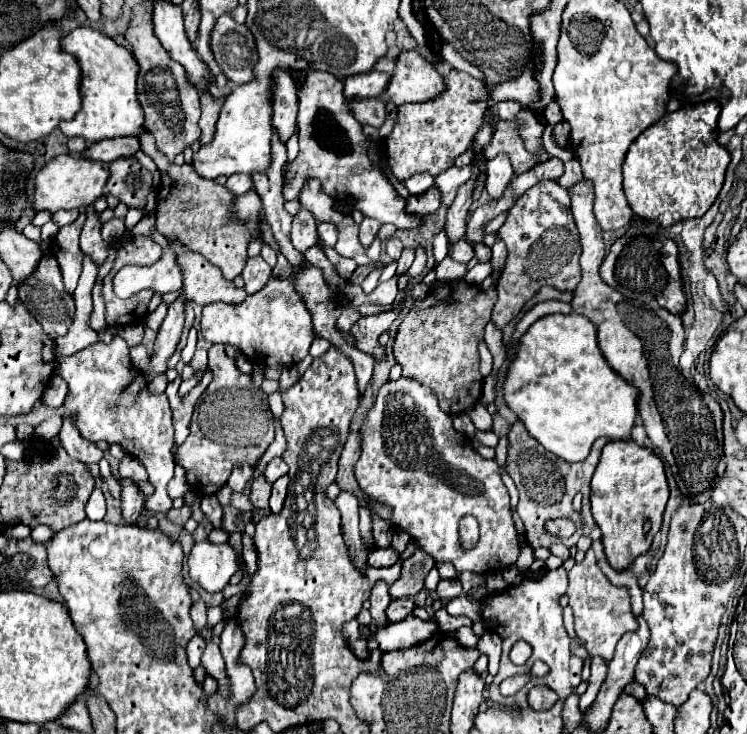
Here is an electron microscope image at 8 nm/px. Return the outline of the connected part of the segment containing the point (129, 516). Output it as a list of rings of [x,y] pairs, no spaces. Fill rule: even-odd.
[[[125,480],[121,482],[123,486],[123,502],[121,502],[121,516],[125,520],[129,520],[131,524],[137,522],[141,510],[143,510],[143,494],[139,490],[137,484],[133,484],[133,480]]]

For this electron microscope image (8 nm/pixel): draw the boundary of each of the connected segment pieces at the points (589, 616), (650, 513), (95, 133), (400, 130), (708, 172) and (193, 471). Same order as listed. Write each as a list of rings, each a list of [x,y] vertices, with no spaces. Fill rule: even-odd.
[[[593,550],[585,552],[585,560],[581,564],[575,564],[569,570],[569,606],[573,608],[575,614],[575,630],[577,636],[585,640],[585,648],[591,656],[603,656],[607,662],[613,658],[615,644],[619,638],[637,628],[637,618],[631,610],[631,596],[629,588],[625,586],[613,586],[605,574],[599,570],[595,562]]]
[[[633,440],[607,442],[591,482],[591,512],[601,530],[601,540],[609,564],[615,570],[625,570],[639,554],[645,554],[653,536],[661,528],[669,486],[663,460],[645,446]],[[651,522],[651,532],[643,532],[643,524]]]
[[[89,26],[71,30],[61,40],[61,50],[75,56],[81,68],[81,110],[73,120],[61,120],[59,130],[65,136],[83,136],[89,144],[115,136],[141,136],[143,112],[137,104],[137,62],[133,54],[109,36]]]
[[[451,70],[445,76],[445,82],[447,90],[441,96],[421,104],[397,106],[395,126],[385,140],[385,146],[389,168],[401,182],[417,172],[429,172],[431,176],[437,176],[443,170],[451,168],[455,158],[471,146],[473,136],[481,126],[489,100],[485,84],[459,70]]]
[[[699,102],[699,104],[685,104],[681,110],[673,114],[665,114],[659,124],[647,128],[631,146],[623,162],[623,192],[631,210],[645,220],[655,220],[663,228],[683,222],[687,218],[701,218],[711,204],[715,202],[725,170],[729,164],[729,152],[717,144],[717,118],[719,118],[719,104],[717,102]]]
[[[223,344],[209,348],[209,368],[213,382],[201,394],[195,404],[191,434],[177,450],[177,462],[185,468],[191,492],[215,494],[229,478],[235,464],[249,462],[257,464],[261,454],[273,442],[273,414],[267,404],[267,394],[257,388],[251,374],[239,372],[235,360],[225,354]]]

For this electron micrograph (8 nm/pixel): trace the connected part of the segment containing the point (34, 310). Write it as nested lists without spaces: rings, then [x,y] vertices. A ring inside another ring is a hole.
[[[43,254],[35,272],[27,280],[17,284],[17,290],[19,290],[19,300],[25,304],[29,314],[43,326],[43,332],[51,340],[67,334],[71,326],[71,318],[75,314],[75,302],[73,302],[73,296],[69,296],[63,288],[63,276],[61,276],[57,258],[53,254]]]

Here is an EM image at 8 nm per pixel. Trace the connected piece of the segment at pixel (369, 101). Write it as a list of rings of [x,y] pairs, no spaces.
[[[363,98],[349,100],[349,110],[361,124],[379,128],[385,122],[385,102],[381,98]]]

